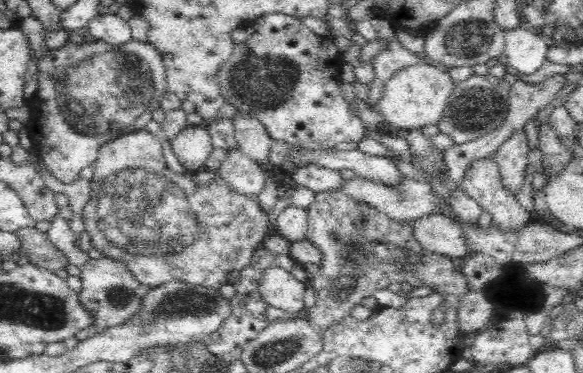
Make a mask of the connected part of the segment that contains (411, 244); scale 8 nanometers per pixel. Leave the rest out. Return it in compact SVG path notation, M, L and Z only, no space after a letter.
M339 190L317 192L315 202L308 206L309 227L307 241L310 241L321 251L322 262L320 263L317 275L310 277L308 286L312 287L317 294L316 304L309 308L305 316L311 321L313 327L327 330L329 325L350 316L351 310L361 305L364 298L372 296L377 290L387 288L391 283L409 283L411 286L423 288L429 286L434 293L445 299L445 304L439 306L433 312L432 320L435 325L440 325L448 312L448 307L453 311L461 307L461 300L471 291L467 278L462 274L458 264L448 257L433 255L425 251L417 242L414 236L414 226L408 222L399 222L389 218L384 212L376 208L351 199L348 194Z

